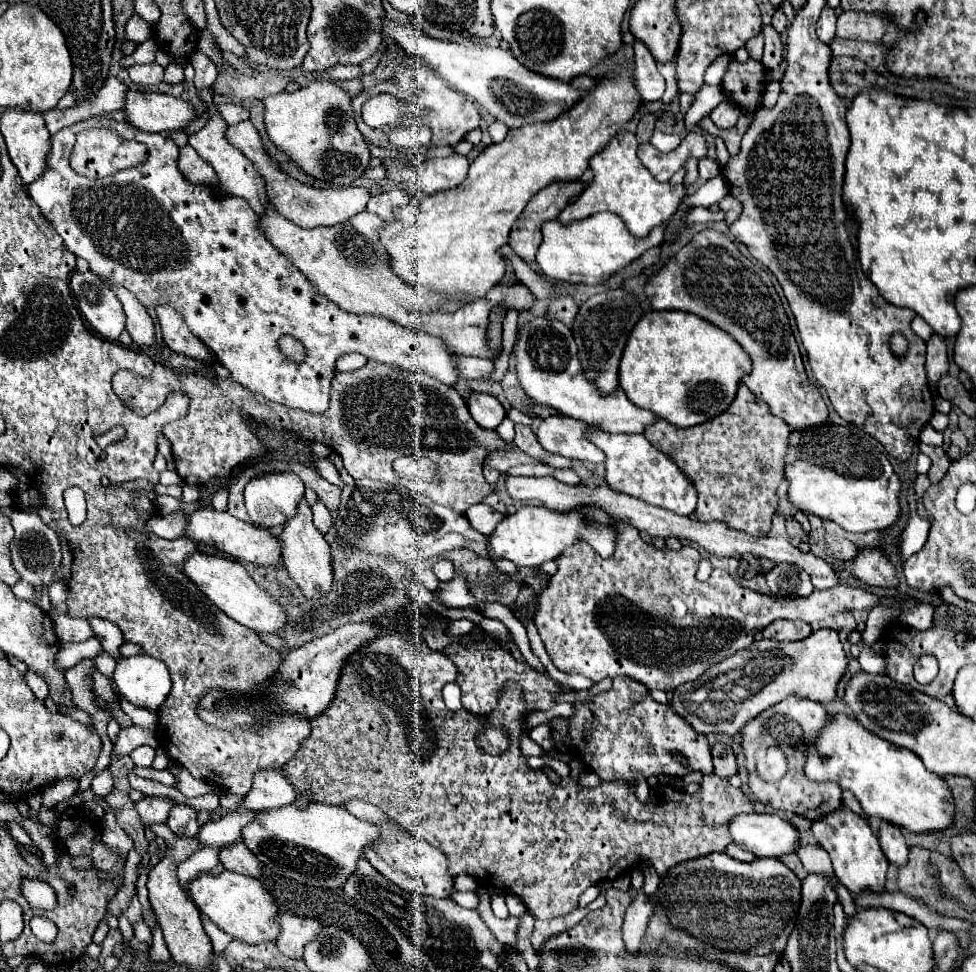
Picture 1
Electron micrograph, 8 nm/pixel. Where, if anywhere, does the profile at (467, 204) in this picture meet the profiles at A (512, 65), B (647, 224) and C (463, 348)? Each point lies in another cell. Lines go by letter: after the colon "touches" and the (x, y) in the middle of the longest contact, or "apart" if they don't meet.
A: touches (551, 118)
B: touches (605, 146)
C: touches (424, 289)

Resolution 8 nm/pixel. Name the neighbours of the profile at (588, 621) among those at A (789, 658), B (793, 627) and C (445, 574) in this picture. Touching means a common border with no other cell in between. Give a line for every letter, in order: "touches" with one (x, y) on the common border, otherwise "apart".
A: touches (713, 664)
B: touches (788, 619)
C: apart

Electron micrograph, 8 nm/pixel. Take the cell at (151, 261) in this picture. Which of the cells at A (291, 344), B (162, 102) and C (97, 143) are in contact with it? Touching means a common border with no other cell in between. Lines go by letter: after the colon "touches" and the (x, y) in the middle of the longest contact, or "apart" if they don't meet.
A: touches (297, 341)
B: touches (141, 130)
C: touches (116, 134)

